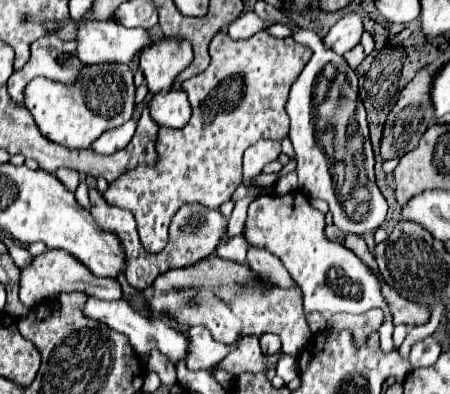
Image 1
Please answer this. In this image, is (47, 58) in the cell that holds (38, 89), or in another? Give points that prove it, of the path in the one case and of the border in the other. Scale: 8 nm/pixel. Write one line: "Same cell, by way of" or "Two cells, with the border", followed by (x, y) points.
Two cells, with the border (25, 106), (26, 85), (29, 85), (29, 82), (35, 78), (45, 77), (68, 86)

